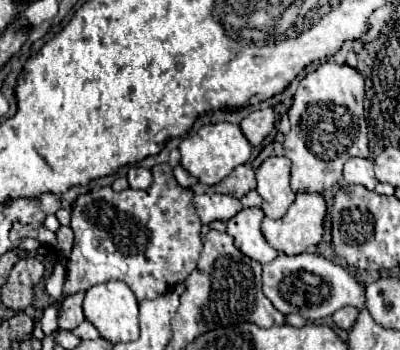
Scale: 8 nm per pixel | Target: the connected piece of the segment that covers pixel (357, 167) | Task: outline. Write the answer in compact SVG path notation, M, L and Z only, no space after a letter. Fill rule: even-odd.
M351 157L345 163L343 177L351 185L363 185L367 189L375 189L377 179L373 173L373 161L371 159L361 159L361 157Z

